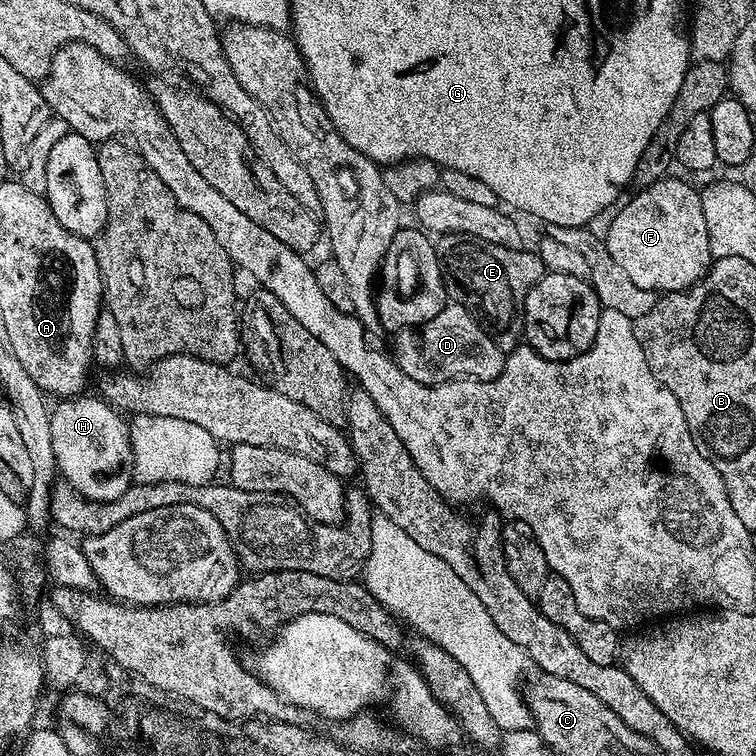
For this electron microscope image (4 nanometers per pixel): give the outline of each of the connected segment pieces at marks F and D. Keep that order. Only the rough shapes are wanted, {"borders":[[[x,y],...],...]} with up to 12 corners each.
{"borders":[[[654,182],[606,235],[626,278],[681,292],[714,259],[700,192]],[[463,303],[395,333],[397,366],[430,385],[493,380],[506,353]]]}

